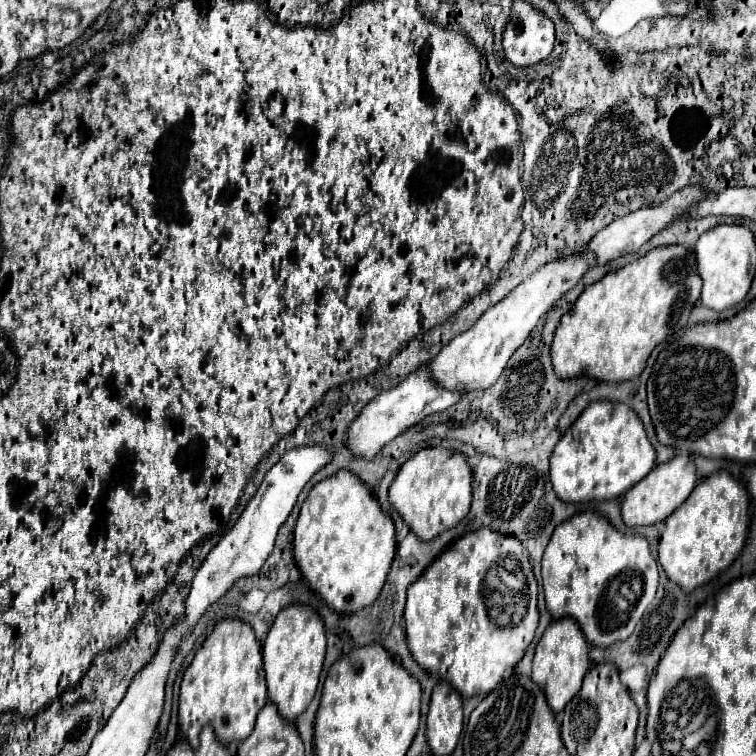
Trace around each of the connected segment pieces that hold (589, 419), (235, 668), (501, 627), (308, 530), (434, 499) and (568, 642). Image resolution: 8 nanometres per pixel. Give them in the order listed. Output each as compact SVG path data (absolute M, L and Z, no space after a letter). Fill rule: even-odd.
M593 402L551 454L551 484L559 500L591 502L623 496L655 468L655 450L639 416L621 402Z
M235 618L217 622L181 680L179 728L183 736L193 748L197 748L201 728L211 724L221 744L229 746L231 742L241 742L253 732L257 714L265 704L267 686L263 676L263 656L253 628Z
M481 528L455 540L407 590L405 632L415 662L453 684L463 698L491 692L503 674L523 658L539 624L537 580L523 544L507 534Z
M347 470L311 488L295 524L293 556L303 578L335 612L353 614L379 596L393 556L395 526L383 514L375 494Z
M425 448L401 466L389 486L389 502L419 540L433 540L469 514L471 480L471 468L461 452L447 448Z
M561 618L553 620L545 634L541 636L537 648L535 648L535 658L533 658L533 682L545 692L547 704L553 712L561 712L573 696L581 690L583 676L589 670L589 644L579 628L579 624L571 618Z

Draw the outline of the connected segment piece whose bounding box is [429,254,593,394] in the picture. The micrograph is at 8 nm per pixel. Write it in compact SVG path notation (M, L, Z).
M571 254L557 262L551 262L539 268L533 276L529 276L523 284L519 284L509 296L489 308L473 326L471 330L459 334L449 344L441 348L441 352L429 362L431 380L437 380L439 386L447 390L457 390L461 394L469 394L473 390L485 390L497 382L501 376L507 360L513 352L525 342L531 330L537 326L539 318L553 308L553 304L571 290L581 276L591 268L593 256L591 254Z

